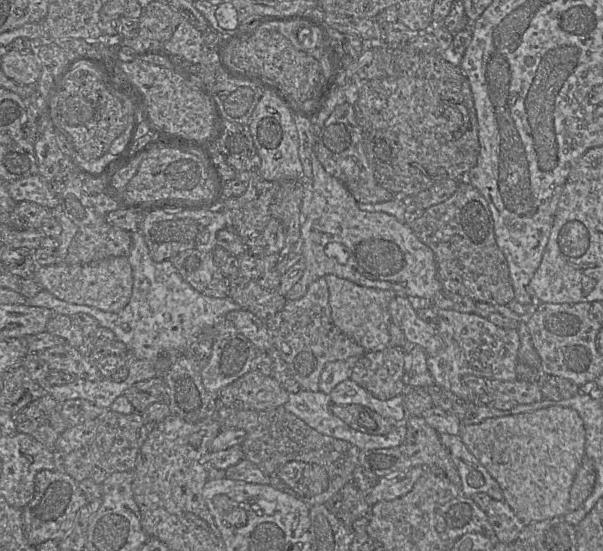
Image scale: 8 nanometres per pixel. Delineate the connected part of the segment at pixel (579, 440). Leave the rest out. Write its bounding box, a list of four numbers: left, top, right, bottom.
[459,406,586,525]

